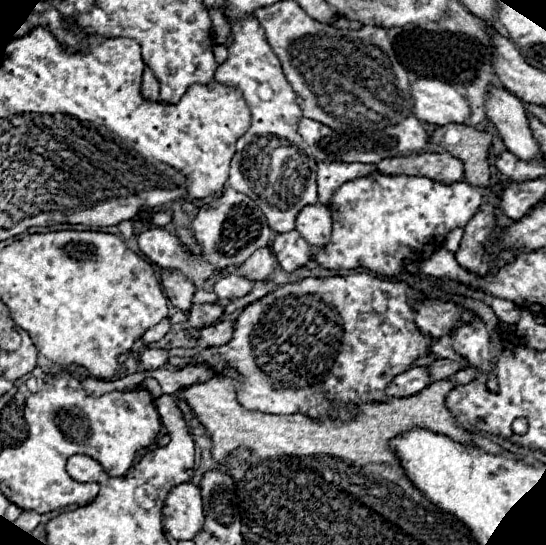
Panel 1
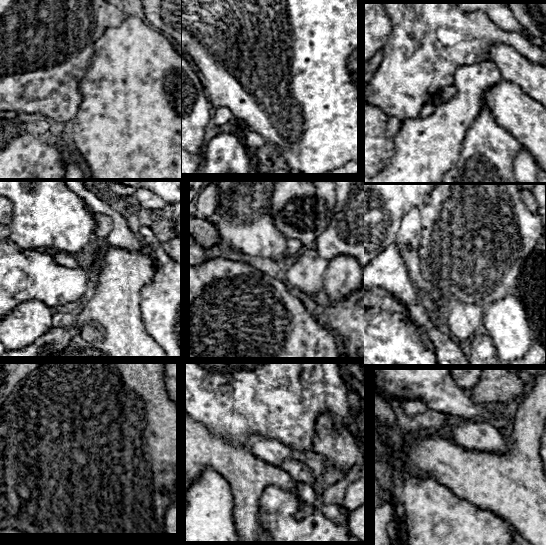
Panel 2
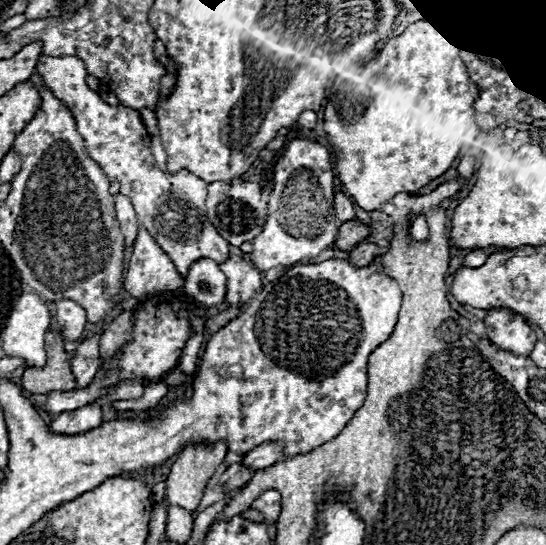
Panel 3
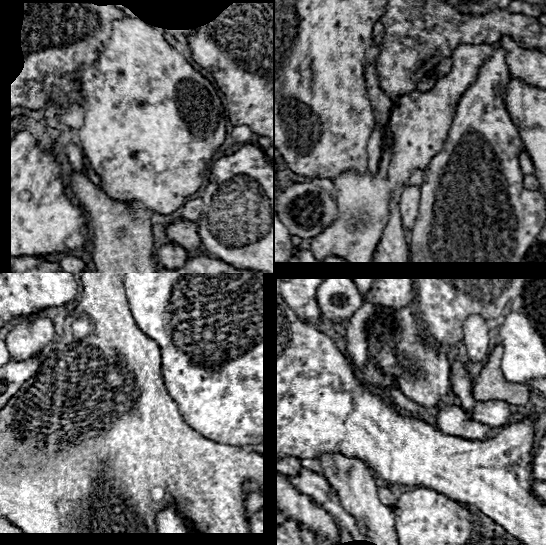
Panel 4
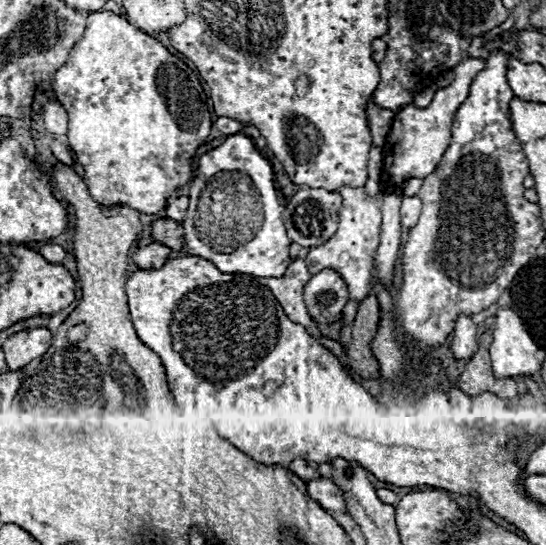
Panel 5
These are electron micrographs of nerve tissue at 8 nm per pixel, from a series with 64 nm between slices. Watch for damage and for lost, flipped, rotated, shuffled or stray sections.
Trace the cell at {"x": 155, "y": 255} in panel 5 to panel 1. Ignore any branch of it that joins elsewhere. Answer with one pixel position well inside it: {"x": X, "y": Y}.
{"x": 219, "y": 334}

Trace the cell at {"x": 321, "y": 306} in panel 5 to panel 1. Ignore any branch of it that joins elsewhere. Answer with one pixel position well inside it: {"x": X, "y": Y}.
{"x": 314, "y": 223}

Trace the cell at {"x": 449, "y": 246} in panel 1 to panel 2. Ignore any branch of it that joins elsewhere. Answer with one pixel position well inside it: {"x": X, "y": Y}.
{"x": 412, "y": 407}

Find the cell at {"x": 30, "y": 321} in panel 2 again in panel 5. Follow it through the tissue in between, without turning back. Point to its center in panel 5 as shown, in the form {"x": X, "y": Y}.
{"x": 27, "y": 345}

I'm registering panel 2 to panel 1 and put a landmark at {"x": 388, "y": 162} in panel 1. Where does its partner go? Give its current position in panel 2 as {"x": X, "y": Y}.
{"x": 428, "y": 311}

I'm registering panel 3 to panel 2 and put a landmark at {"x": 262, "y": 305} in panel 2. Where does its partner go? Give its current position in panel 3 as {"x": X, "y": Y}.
{"x": 284, "y": 308}

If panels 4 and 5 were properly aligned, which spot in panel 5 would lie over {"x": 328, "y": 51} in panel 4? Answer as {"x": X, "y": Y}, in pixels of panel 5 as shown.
{"x": 324, "y": 65}

